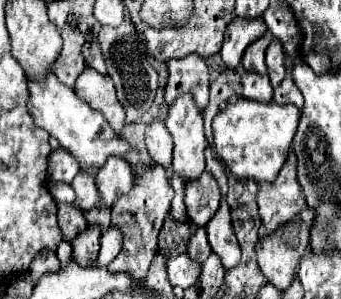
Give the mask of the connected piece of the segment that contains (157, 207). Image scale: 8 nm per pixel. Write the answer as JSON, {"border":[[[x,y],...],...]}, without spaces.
{"border":[[[153,165],[147,173],[135,177],[135,189],[129,195],[119,197],[111,209],[111,225],[117,225],[117,229],[121,229],[123,247],[121,253],[115,257],[115,261],[107,267],[109,273],[127,271],[137,281],[143,281],[147,277],[149,265],[157,255],[157,237],[171,209],[171,199],[173,199],[173,189],[161,165]]]}

